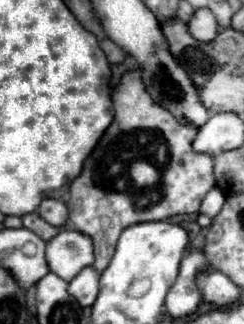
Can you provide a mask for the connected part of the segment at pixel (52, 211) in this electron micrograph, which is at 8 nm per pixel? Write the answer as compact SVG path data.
M43 199L37 213L41 219L45 219L55 227L61 227L67 221L67 207L61 199Z

